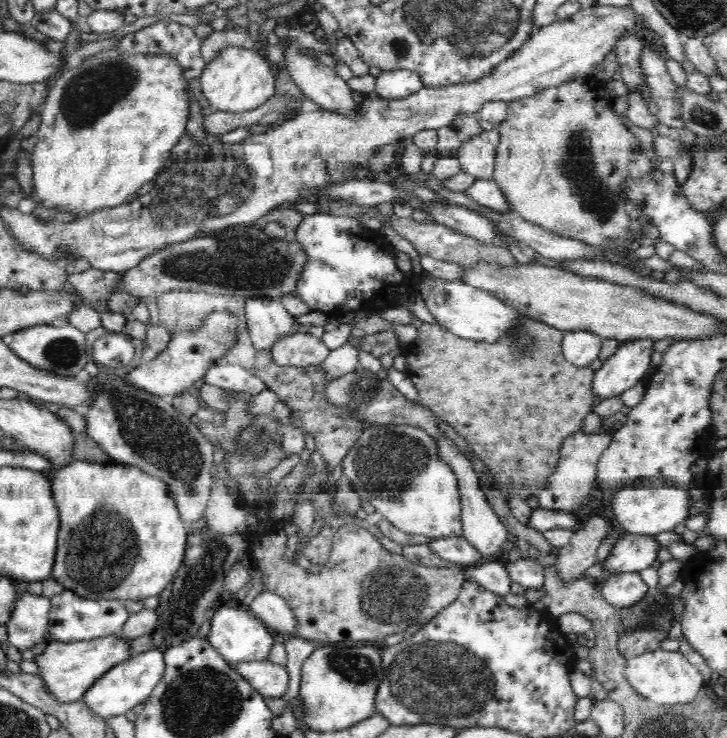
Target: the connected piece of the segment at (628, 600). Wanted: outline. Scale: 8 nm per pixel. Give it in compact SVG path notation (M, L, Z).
M636 572L612 575L598 584L606 602L622 610L634 606L649 592L649 586Z

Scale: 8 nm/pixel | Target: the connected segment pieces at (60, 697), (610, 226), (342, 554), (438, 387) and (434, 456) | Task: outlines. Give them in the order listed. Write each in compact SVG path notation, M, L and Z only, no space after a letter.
M114 634L99 637L97 640L52 641L48 643L46 650L36 656L30 656L38 665L38 676L43 680L45 688L58 701L58 703L70 703L80 701L82 695L108 672L116 664L128 660L132 656L133 642L128 638L122 638L122 634Z
M576 79L572 82L566 81L565 84L554 85L551 88L541 89L535 96L523 97L514 102L509 102L509 108L507 111L506 120L500 123L500 144L498 144L497 154L495 158L495 170L493 174L494 182L501 188L501 191L505 193L505 199L512 204L512 210L519 214L524 221L530 222L534 225L538 225L545 230L552 230L556 235L564 238L570 238L572 240L582 241L588 244L602 244L604 248L600 248L602 251L610 251L610 254L620 254L624 252L622 246L614 246L610 244L610 238L616 238L618 244L624 244L628 238L628 226L630 221L628 220L628 212L626 212L626 201L624 195L625 180L628 179L630 157L632 156L632 148L638 144L638 140L630 134L630 130L626 130L627 120L622 120L620 116L616 116L610 108L611 102L606 102L604 98L598 98L596 94L596 86L598 84L590 84L586 80Z
M360 523L341 526L334 533L329 559L320 574L310 574L298 564L286 560L284 555L286 540L284 530L266 535L253 546L253 558L258 562L257 568L268 577L266 589L282 596L294 611L298 625L295 635L314 642L317 647L345 640L378 641L378 638L387 637L388 634L401 633L417 622L423 627L442 612L444 606L448 607L458 598L465 582L464 574L460 576L458 568L424 567L406 561L402 553L396 554L391 549L385 548L385 541L374 536Z
M528 315L521 316L521 329L517 328L516 331L510 334L503 334L494 342L481 342L472 339L463 339L460 336L452 334L447 331L443 326L438 323L422 323L417 328L418 334L411 343L403 346L402 351L408 362L408 369L406 373L412 379L416 387L419 402L430 408L430 410L439 418L443 420L448 426L456 429L458 434L464 437L464 440L473 448L473 451L479 458L486 463L486 466L497 480L497 484L506 494L519 494L522 498L528 499L534 495L540 495L540 491L546 487L548 476L554 472L560 458L560 446L567 436L578 432L584 424L584 418L589 412L593 412L594 405L598 400L593 393L593 380L595 371L589 367L578 367L573 365L570 361L566 360L562 350L563 331L558 330L550 325L532 319Z
M385 424L385 425L369 425L364 428L359 439L348 449L346 456L341 460L341 469L343 476L348 478L351 487L356 491L356 494L361 498L362 502L372 504L374 508L382 514L383 518L389 520L398 530L408 534L421 534L422 536L429 536L429 538L439 539L442 537L463 536L462 524L462 503L460 496L460 489L458 489L458 481L456 473L452 467L438 455L438 447L434 443L434 439L428 436L428 433L421 428L416 428L401 424Z

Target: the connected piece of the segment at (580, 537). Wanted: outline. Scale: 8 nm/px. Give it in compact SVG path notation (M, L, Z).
M595 515L584 520L573 533L572 540L559 548L556 560L558 577L562 581L582 579L584 573L597 564L596 549L611 530L607 518Z

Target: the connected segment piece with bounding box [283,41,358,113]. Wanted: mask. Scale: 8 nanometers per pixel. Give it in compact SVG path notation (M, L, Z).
M296 41L291 42L291 46L286 50L283 49L285 65L290 77L294 79L294 83L302 89L302 93L307 99L314 101L324 111L332 113L350 113L352 108L358 108L358 104L354 102L352 90L348 87L347 80L342 79L333 68L316 61L313 57L302 55L298 48L300 45Z

